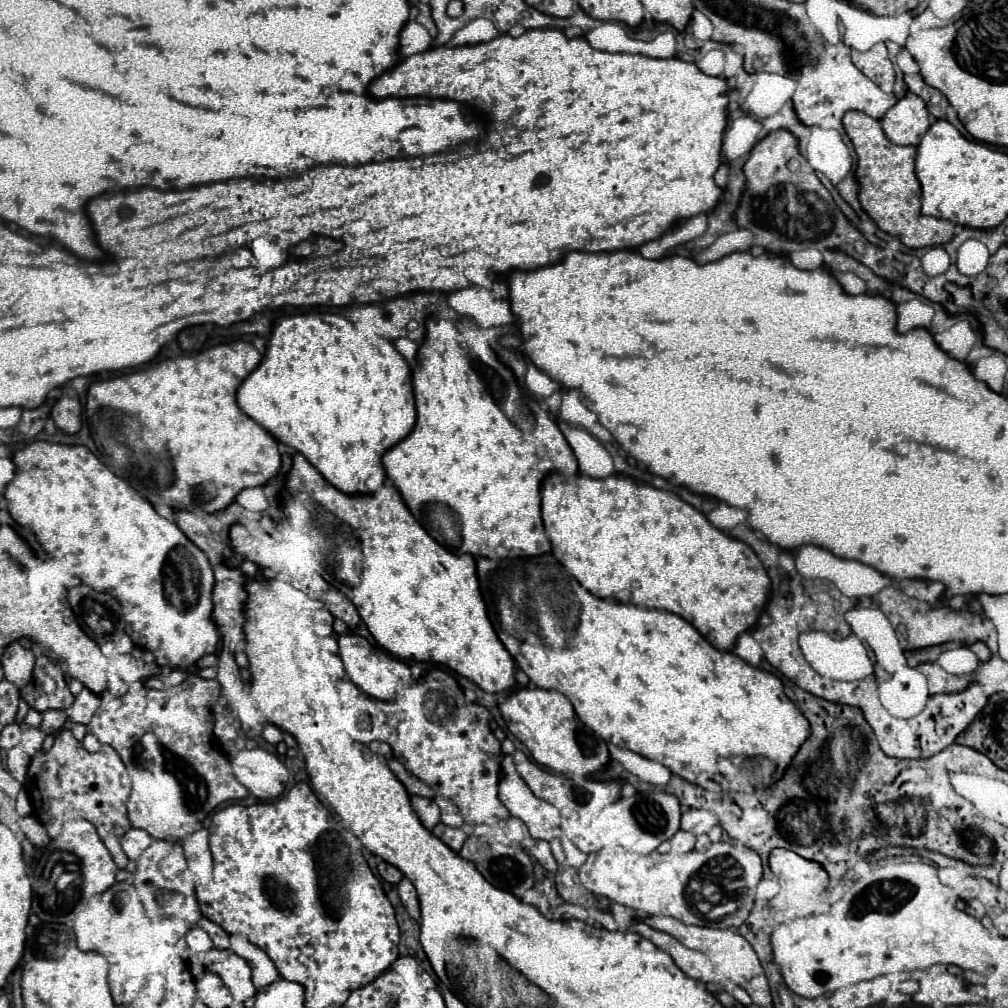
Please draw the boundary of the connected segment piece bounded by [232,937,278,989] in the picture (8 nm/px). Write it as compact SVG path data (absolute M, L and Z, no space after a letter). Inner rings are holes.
M232 937L232 951L248 961L248 965L252 967L252 981L258 989L266 987L278 979L278 969L270 961L270 957L262 949L248 943L246 939Z

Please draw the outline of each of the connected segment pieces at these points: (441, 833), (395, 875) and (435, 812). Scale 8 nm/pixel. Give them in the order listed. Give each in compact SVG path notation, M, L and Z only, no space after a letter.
M438 823L434 829L432 829L432 833L436 835L436 837L440 837L450 849L454 849L456 853L460 851L460 847L464 845L464 841L468 839L468 835L466 835L466 831L464 829L460 829L460 827L448 827L446 823Z
M380 863L380 865L378 865L378 873L380 873L382 879L386 879L388 883L394 883L394 885L398 885L400 879L404 877L404 875L402 875L394 865L390 865L390 863Z
M412 795L412 805L418 811L424 827L432 829L438 821L440 821L440 807L436 807L434 799L428 797L420 797L420 795Z

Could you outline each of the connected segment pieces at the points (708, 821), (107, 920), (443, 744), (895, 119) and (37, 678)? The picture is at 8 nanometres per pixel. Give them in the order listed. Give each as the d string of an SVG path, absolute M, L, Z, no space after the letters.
M696 807L686 809L682 815L682 829L690 831L694 835L708 833L718 823L720 823L720 819L716 819L716 815L712 815L712 811L704 811L704 809L696 809Z
M122 881L122 883L114 883L114 885L112 885L112 887L108 889L108 891L104 891L104 893L100 893L100 895L94 895L94 897L90 899L90 903L88 903L88 907L86 907L86 909L84 909L84 911L82 911L82 913L80 913L78 917L76 917L76 923L74 923L74 933L76 933L76 939L78 939L78 947L80 947L80 951L96 951L96 953L102 953L102 955L104 955L104 957L108 959L108 963L110 963L110 973L108 973L108 979L110 979L110 991L112 991L112 999L114 999L114 1003L116 1003L116 1005L128 1005L128 1003L132 1003L132 999L134 999L134 997L136 997L136 995L140 993L140 989L142 989L142 987L144 987L144 985L148 983L147 972L150 972L150 970L153 970L153 974L149 978L149 981L150 979L152 979L152 977L164 977L164 973L166 973L166 971L170 971L172 967L171 957L173 957L174 955L179 957L186 957L186 955L189 955L188 953L190 953L190 951L187 950L188 946L185 941L185 934L191 928L192 927L190 927L190 925L188 925L186 921L182 921L182 919L174 919L174 917L168 917L168 913L166 913L166 911L146 911L146 909L144 909L144 905L140 903L140 899L138 899L138 895L136 895L136 887L134 887L134 885L130 883L130 881L128 881L128 883L126 883L126 881Z
M434 669L404 687L400 699L378 701L368 697L368 741L386 741L406 769L428 783L438 795L452 799L466 823L498 823L510 811L498 799L500 753L486 749L490 711L480 703L466 703L454 677Z
M906 93L880 119L884 135L896 145L918 145L928 129L928 111L920 97Z
M40 655L36 659L32 679L20 687L20 697L38 713L48 709L68 709L74 701L62 667L48 655Z

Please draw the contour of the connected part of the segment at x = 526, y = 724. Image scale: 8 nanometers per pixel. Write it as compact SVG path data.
M542 687L514 689L500 703L500 713L510 733L520 737L520 741L526 745L530 757L540 765L546 765L562 775L590 773L602 767L610 759L604 739L600 739L596 731L580 723L580 719L572 709L572 703L554 689L542 689Z

